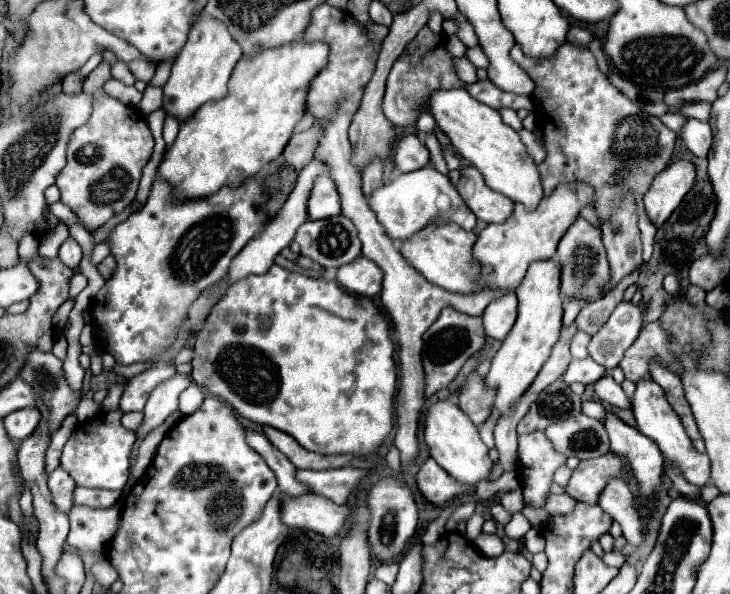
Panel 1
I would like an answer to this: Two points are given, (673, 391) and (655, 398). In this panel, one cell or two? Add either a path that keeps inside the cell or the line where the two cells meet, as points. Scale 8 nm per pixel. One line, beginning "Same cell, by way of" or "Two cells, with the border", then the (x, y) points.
Two cells, with the border (650, 377), (665, 391), (666, 399), (678, 414), (678, 419), (681, 419), (682, 427), (693, 441), (693, 446), (697, 449), (697, 452), (706, 453)

